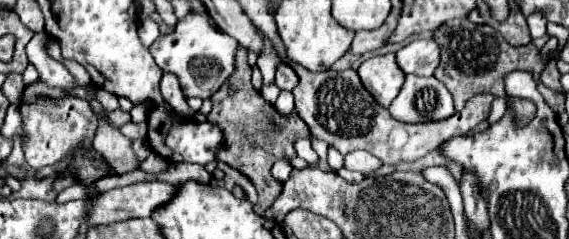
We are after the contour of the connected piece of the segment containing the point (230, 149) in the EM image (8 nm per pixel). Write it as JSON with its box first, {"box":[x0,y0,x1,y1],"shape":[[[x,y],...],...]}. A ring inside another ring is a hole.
{"box":[208,46,310,214],"shape":[[[238,46],[234,76],[230,76],[230,80],[226,80],[226,84],[222,84],[222,88],[210,96],[212,112],[208,114],[208,122],[218,124],[218,128],[222,128],[222,134],[224,134],[224,140],[216,152],[216,158],[244,172],[254,182],[260,194],[260,200],[254,206],[254,212],[264,214],[282,192],[282,182],[276,182],[270,174],[272,164],[276,160],[290,162],[296,156],[296,150],[294,150],[296,140],[308,138],[310,132],[298,114],[294,112],[280,114],[270,102],[266,102],[260,90],[252,86],[250,76],[252,76],[252,68],[246,60],[246,50]]]}

